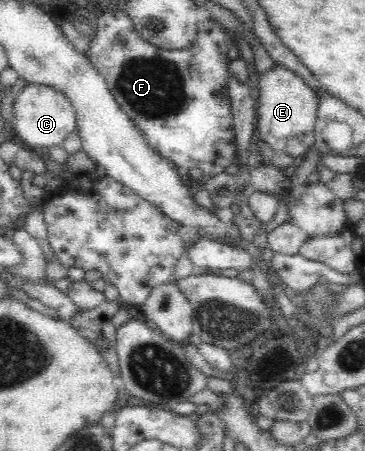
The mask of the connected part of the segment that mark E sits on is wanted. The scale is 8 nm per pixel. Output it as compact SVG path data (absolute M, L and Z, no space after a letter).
M279 65L261 73L256 82L260 89L256 137L269 143L275 152L283 151L298 161L314 145L314 127L319 109L319 94L306 82L290 69Z

